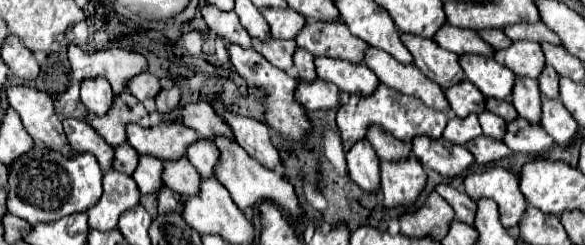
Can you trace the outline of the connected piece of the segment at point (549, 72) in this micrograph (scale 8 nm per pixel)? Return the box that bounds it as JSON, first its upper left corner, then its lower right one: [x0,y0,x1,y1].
[539,67,559,99]

